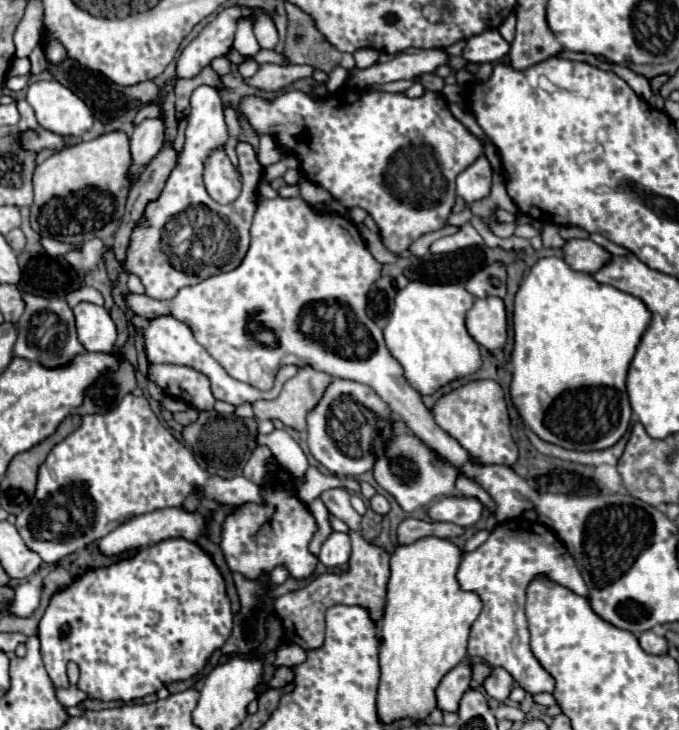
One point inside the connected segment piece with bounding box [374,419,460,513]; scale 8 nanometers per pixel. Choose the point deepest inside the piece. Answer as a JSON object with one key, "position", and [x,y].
{"position":[408,471]}

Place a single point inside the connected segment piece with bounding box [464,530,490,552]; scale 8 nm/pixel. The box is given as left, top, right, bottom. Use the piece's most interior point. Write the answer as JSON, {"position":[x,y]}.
{"position":[480,537]}

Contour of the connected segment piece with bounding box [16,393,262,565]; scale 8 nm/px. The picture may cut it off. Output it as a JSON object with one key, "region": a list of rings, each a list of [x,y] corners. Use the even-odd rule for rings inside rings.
{"region":[[[128,393],[110,410],[84,415],[80,427],[50,451],[38,473],[36,495],[32,503],[16,517],[16,527],[26,545],[36,551],[44,563],[54,565],[78,549],[96,543],[102,539],[102,535],[108,535],[114,527],[130,521],[132,517],[166,507],[182,507],[184,499],[192,491],[198,491],[206,495],[206,499],[218,501],[222,505],[262,501],[260,485],[248,481],[246,477],[236,475],[232,479],[224,479],[202,469],[192,453],[182,443],[178,443],[174,435],[160,423],[148,401]]]}

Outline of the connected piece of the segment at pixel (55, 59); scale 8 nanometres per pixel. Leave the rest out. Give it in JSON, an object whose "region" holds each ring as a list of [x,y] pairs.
{"region":[[[56,37],[50,39],[50,47],[46,49],[46,57],[48,57],[48,61],[54,63],[54,65],[62,63],[62,59],[66,57],[66,49],[64,49],[64,45],[62,45]]]}

